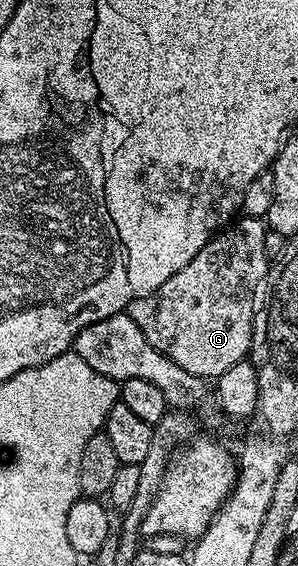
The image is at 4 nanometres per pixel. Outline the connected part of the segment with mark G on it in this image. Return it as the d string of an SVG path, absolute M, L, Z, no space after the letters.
M240 218L235 222L229 223L223 230L217 232L210 242L206 242L206 246L202 246L202 250L198 250L198 254L194 254L194 258L189 264L182 266L182 270L178 270L178 274L166 278L166 282L162 282L162 286L158 290L151 292L149 296L143 296L132 301L126 309L127 315L131 316L134 323L138 326L138 330L142 330L142 334L146 334L146 342L150 342L150 346L154 346L154 350L166 354L166 358L178 362L178 366L182 366L182 370L205 378L215 378L226 374L226 370L230 370L230 366L234 366L239 360L245 359L252 350L252 323L256 317L256 309L258 307L256 291L259 290L260 283L262 283L262 288L262 285L270 276L270 261L263 241L265 233L265 221L260 218Z

